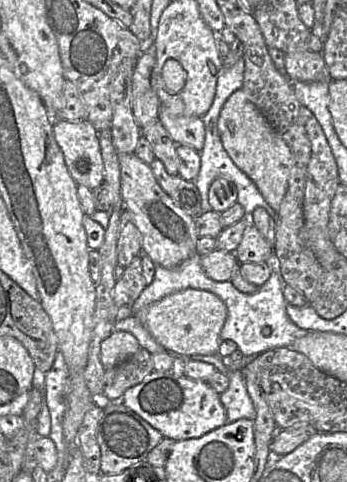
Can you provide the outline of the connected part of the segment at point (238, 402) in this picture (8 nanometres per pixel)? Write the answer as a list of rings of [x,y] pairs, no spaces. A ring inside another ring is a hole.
[[[218,353],[206,356],[192,355],[183,358],[205,361],[212,364],[217,371],[227,374],[229,386],[224,393],[220,394],[220,401],[225,408],[227,422],[232,423],[239,419],[255,420],[256,410],[249,396],[241,370],[228,369],[223,363],[223,358]]]

